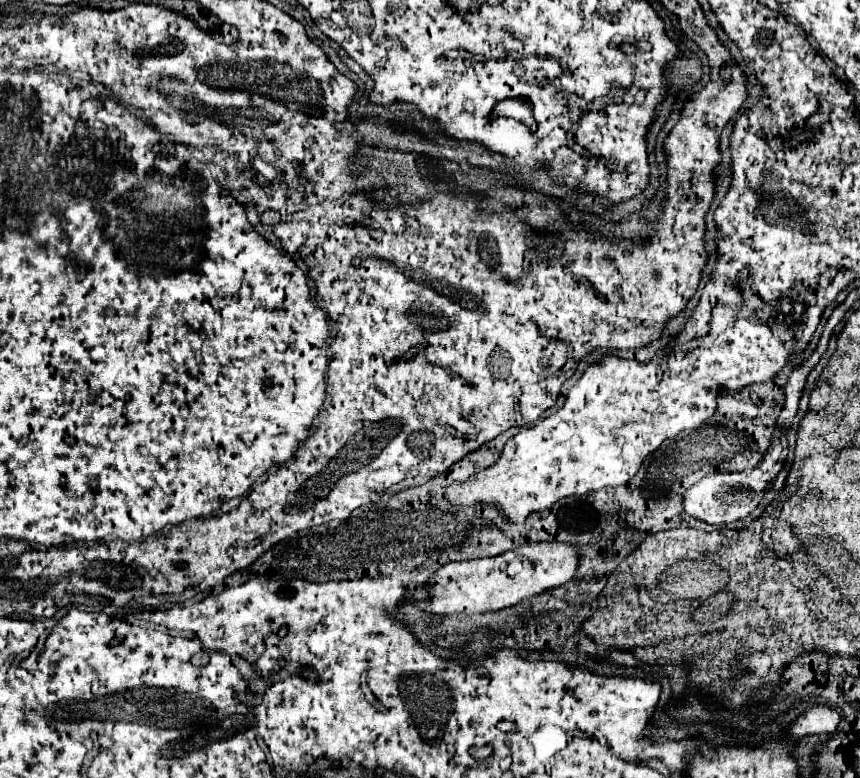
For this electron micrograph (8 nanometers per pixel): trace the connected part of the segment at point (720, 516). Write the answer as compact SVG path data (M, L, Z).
M773 441L771 447L763 453L763 457L759 459L759 463L755 467L749 467L749 469L743 469L743 471L733 471L733 473L707 475L705 479L701 479L695 487L691 487L683 495L685 513L689 517L701 519L709 525L721 525L721 523L733 523L733 521L745 519L755 509L759 499L767 491L769 483L781 471L785 455L787 455L787 449L783 449L781 445L777 445L777 441Z

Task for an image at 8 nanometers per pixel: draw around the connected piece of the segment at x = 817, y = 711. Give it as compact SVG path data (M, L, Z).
M813 705L807 709L797 723L789 727L789 735L793 739L799 739L803 735L815 735L815 733L831 733L839 725L839 713L833 711L827 705Z

